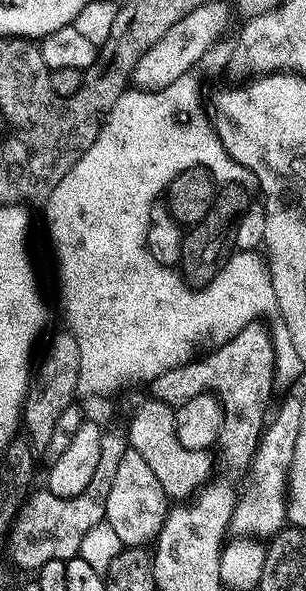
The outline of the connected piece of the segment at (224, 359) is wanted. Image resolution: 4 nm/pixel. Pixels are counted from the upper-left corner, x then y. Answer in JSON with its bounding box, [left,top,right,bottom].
[149,322,275,461]

